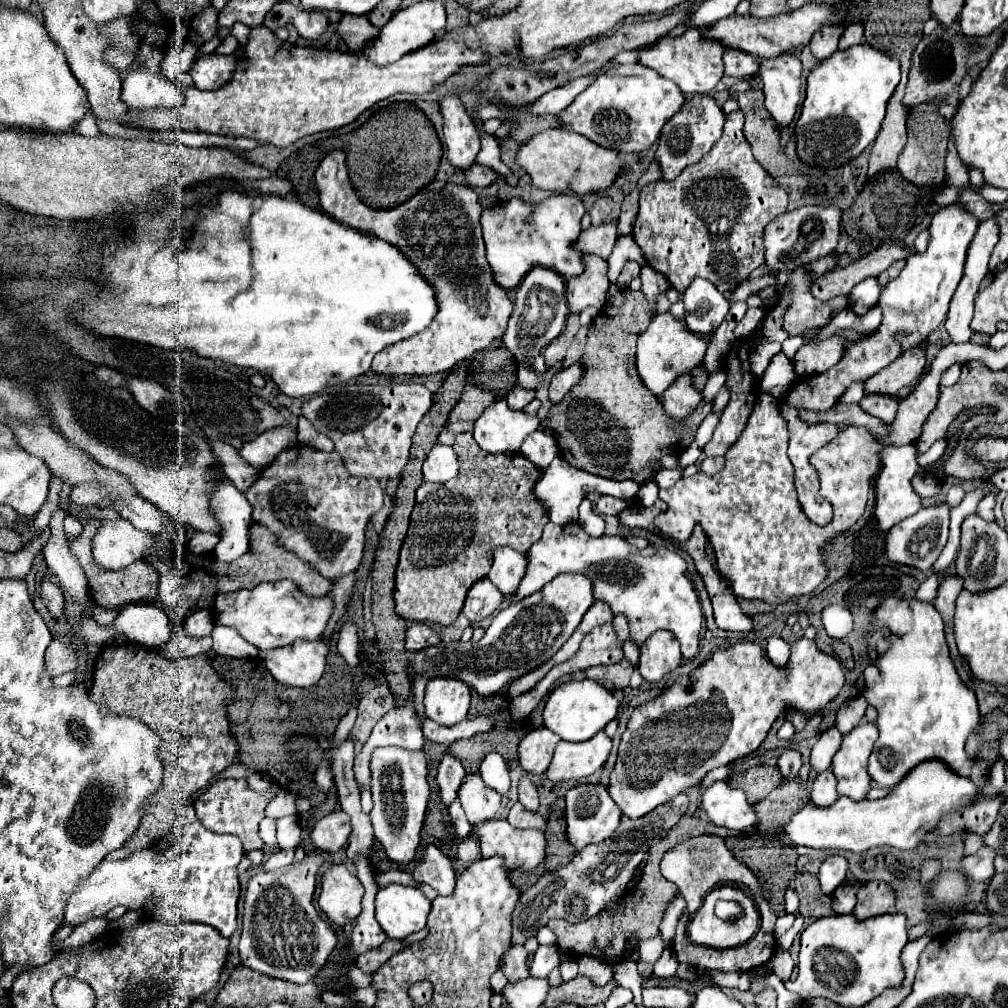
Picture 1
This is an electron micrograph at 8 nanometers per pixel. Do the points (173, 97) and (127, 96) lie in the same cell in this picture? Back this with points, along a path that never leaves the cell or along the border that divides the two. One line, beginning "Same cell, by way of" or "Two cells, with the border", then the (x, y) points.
Same cell, by way of (158, 93)

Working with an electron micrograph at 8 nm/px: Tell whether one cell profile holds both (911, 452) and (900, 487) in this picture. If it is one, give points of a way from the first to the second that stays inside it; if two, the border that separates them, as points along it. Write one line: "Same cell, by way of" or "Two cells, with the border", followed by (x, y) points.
Same cell, by way of (899, 468)

